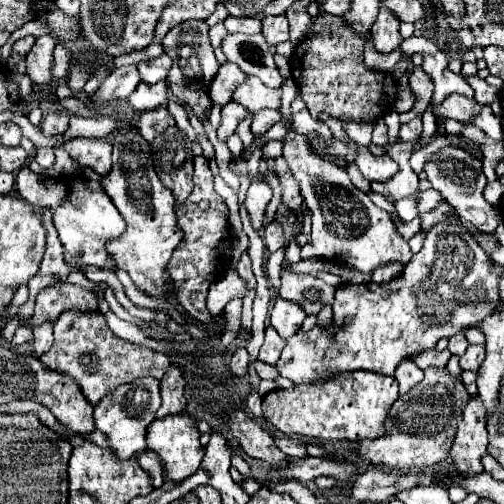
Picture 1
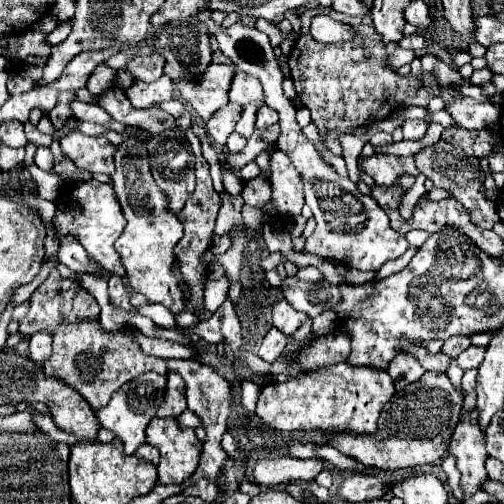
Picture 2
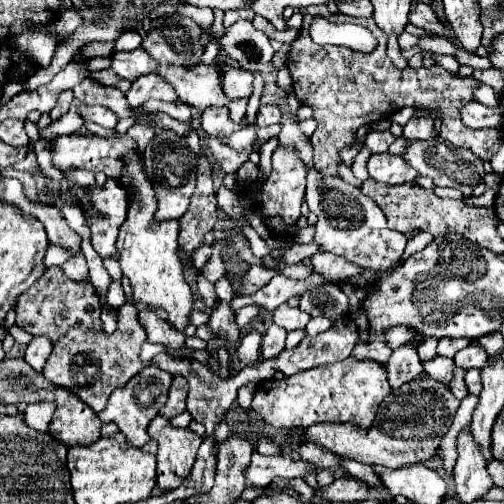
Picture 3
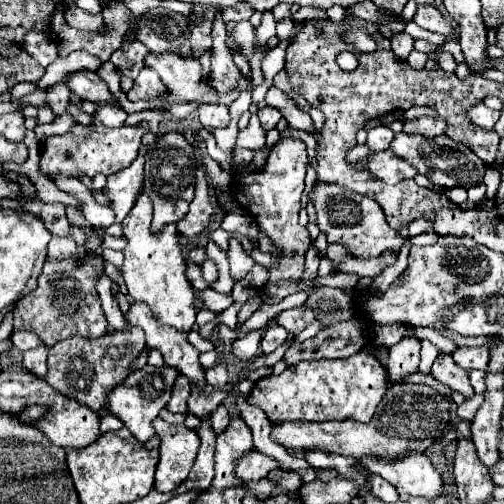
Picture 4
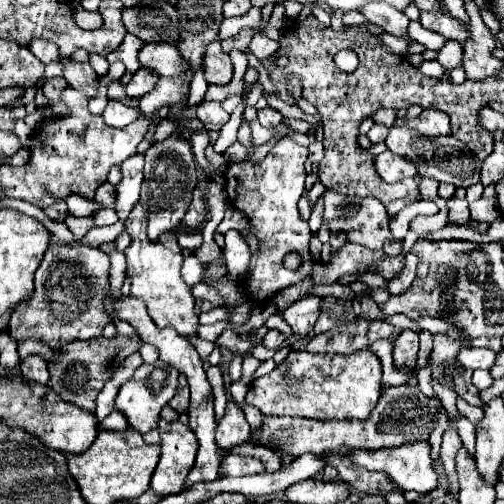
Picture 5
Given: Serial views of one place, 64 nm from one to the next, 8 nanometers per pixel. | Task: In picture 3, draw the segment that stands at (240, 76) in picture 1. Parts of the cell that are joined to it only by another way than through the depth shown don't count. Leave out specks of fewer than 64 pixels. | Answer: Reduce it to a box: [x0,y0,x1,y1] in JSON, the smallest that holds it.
[158,64,230,112]

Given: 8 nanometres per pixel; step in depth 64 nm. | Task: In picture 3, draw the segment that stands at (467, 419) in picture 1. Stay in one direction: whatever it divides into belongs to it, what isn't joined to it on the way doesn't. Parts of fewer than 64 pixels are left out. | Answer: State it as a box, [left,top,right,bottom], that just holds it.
[454,426,494,502]

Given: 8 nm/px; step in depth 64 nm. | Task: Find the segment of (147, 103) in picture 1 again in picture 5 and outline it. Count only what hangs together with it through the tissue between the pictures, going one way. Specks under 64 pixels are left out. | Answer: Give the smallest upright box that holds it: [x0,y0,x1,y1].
[126,68,158,98]

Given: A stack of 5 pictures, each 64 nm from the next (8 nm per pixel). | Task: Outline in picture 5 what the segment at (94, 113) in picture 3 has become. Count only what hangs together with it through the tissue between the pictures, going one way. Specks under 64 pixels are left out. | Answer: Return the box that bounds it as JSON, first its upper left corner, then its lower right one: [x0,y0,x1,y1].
[102,100,140,128]

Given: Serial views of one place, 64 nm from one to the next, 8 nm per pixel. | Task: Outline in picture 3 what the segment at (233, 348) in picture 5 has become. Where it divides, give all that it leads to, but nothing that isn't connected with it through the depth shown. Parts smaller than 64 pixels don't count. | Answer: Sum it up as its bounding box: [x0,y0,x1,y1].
[238,332,262,366]

